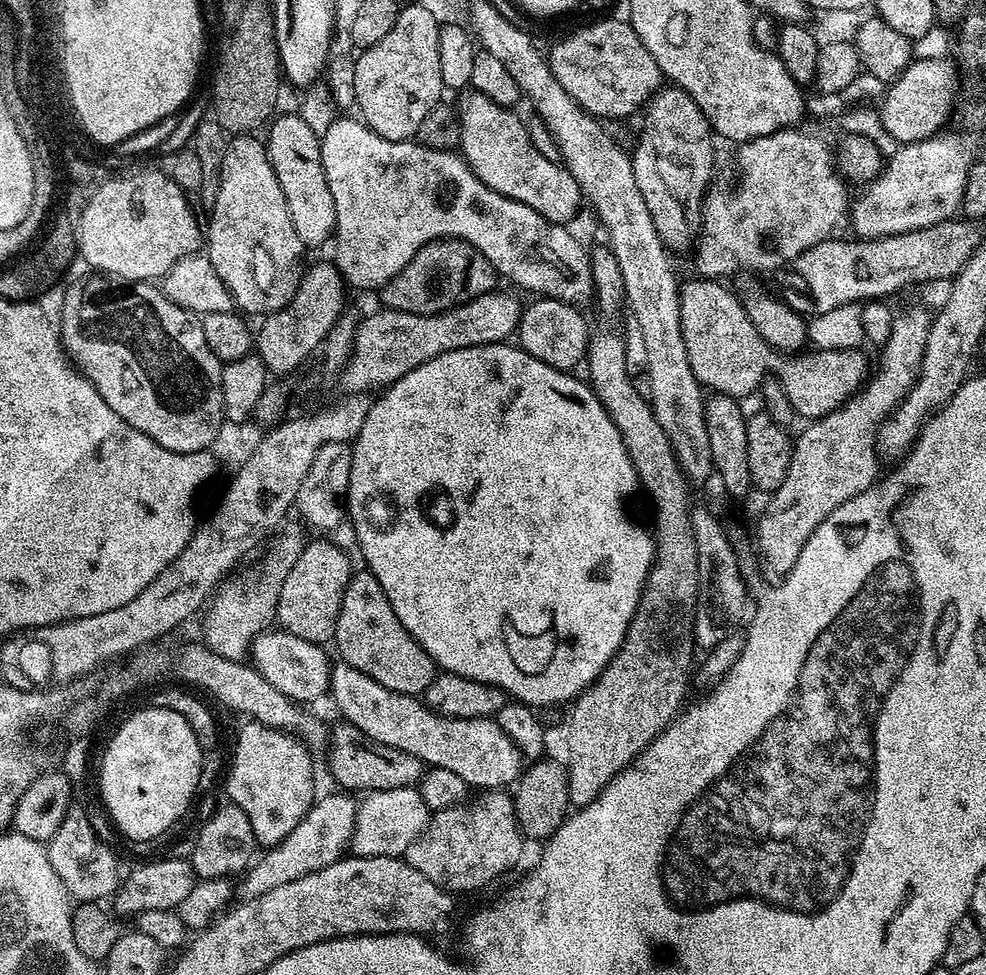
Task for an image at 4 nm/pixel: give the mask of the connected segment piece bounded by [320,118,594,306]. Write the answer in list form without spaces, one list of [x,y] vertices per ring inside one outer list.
[[[353,118],[353,120],[333,119],[332,125],[320,136],[320,153],[322,154],[322,166],[326,170],[326,182],[330,186],[330,194],[334,197],[334,210],[336,211],[336,231],[334,233],[336,258],[334,257],[334,265],[351,287],[353,284],[356,288],[383,289],[385,284],[389,284],[406,267],[410,262],[410,258],[414,258],[414,254],[418,250],[422,250],[422,246],[426,246],[435,240],[465,240],[466,243],[478,249],[492,263],[493,268],[496,269],[503,279],[505,276],[510,283],[517,284],[518,287],[525,288],[528,292],[536,292],[532,294],[535,294],[537,297],[561,300],[567,304],[577,306],[584,306],[587,300],[589,303],[593,299],[592,267],[588,261],[589,249],[587,247],[584,249],[567,232],[569,229],[565,225],[551,224],[546,218],[542,218],[542,214],[530,210],[530,206],[526,206],[522,202],[514,202],[510,198],[490,190],[490,186],[483,184],[474,174],[472,167],[464,161],[463,155],[456,152],[430,150],[426,146],[419,144],[415,139],[387,140],[378,135],[373,128],[368,127],[359,118]]]

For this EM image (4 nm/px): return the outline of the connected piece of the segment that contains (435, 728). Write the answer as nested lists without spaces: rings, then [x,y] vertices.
[[[343,662],[332,669],[330,681],[330,700],[336,703],[343,719],[349,724],[358,726],[362,734],[366,734],[374,742],[382,742],[386,746],[394,746],[394,750],[406,750],[406,754],[414,754],[425,764],[433,768],[445,768],[458,774],[462,782],[466,782],[472,790],[504,790],[515,785],[522,771],[522,757],[518,746],[507,737],[501,726],[492,718],[450,718],[430,710],[423,699],[406,694],[398,694],[386,690],[386,686],[378,686],[374,678],[366,678],[362,670],[354,670],[354,666]]]

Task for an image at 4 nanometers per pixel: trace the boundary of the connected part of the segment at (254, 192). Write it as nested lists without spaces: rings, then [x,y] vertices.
[[[236,134],[226,146],[226,158],[222,158],[218,194],[210,206],[212,217],[206,220],[206,255],[218,273],[218,278],[230,290],[233,305],[241,313],[255,318],[267,317],[271,312],[282,312],[295,298],[300,277],[306,269],[304,252],[306,245],[298,238],[294,222],[290,222],[290,210],[286,206],[286,194],[274,174],[274,166],[268,157],[263,139],[255,140],[252,134]]]

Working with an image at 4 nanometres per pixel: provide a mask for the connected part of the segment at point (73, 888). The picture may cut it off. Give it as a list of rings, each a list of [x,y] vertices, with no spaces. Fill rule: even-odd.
[[[79,806],[68,809],[66,818],[62,818],[62,826],[58,826],[58,834],[46,842],[50,866],[54,866],[54,874],[62,878],[62,886],[66,886],[69,897],[76,902],[104,902],[119,888],[122,871],[116,865],[116,856],[108,849],[108,844],[100,840],[92,820]]]

